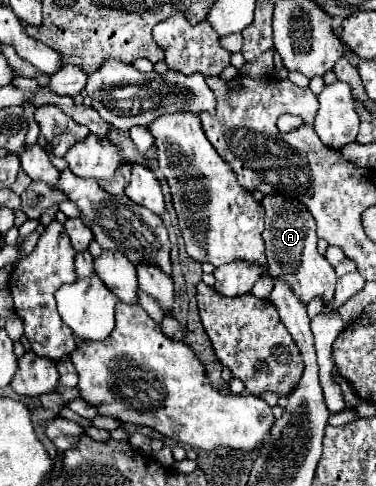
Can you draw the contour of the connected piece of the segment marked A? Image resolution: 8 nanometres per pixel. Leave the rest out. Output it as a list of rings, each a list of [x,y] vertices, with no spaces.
[[[280,194],[264,196],[262,206],[266,210],[266,228],[264,228],[262,238],[266,242],[270,274],[290,284],[304,304],[308,304],[316,296],[322,296],[324,302],[328,304],[334,296],[338,276],[334,272],[334,266],[330,266],[328,260],[322,254],[318,254],[316,222],[312,214],[302,204],[298,204],[294,198],[280,196]]]

